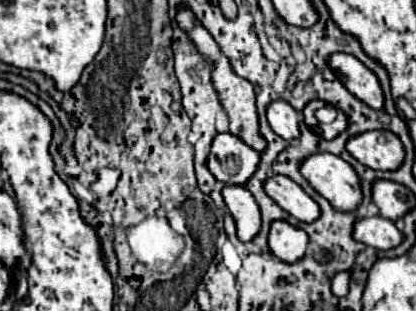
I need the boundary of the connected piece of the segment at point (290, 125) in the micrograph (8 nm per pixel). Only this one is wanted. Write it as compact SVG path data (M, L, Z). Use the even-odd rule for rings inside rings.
M273 101L269 107L267 107L267 119L273 127L273 131L287 139L287 141L293 141L293 139L299 139L299 121L301 121L301 113L295 111L289 103L285 101Z

